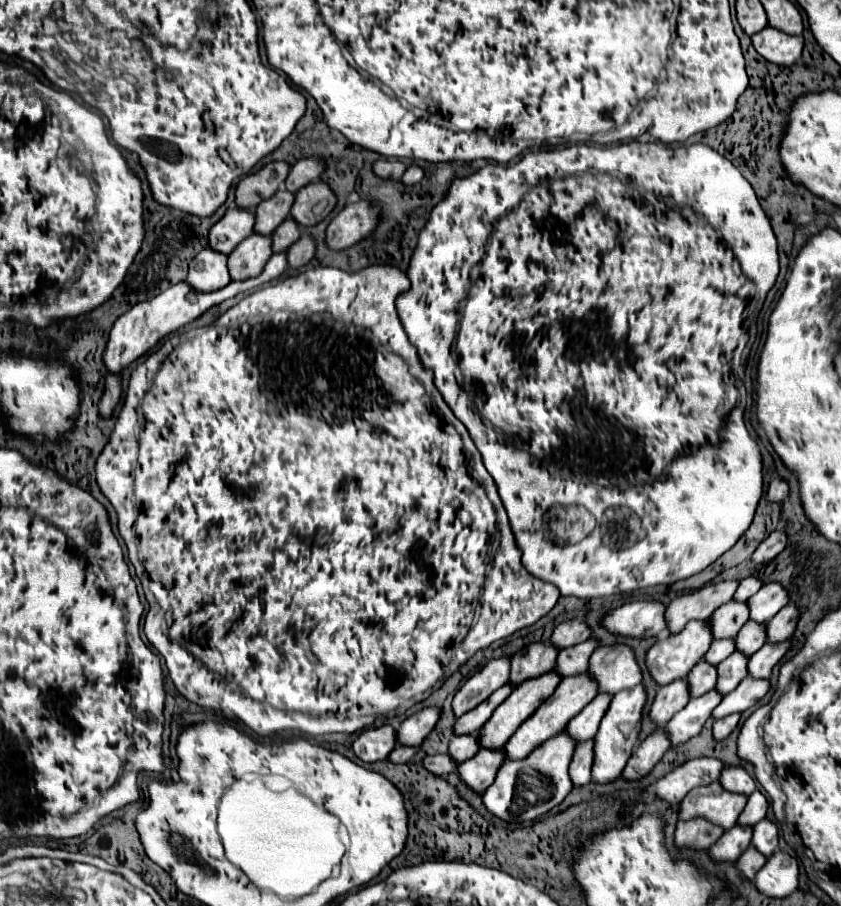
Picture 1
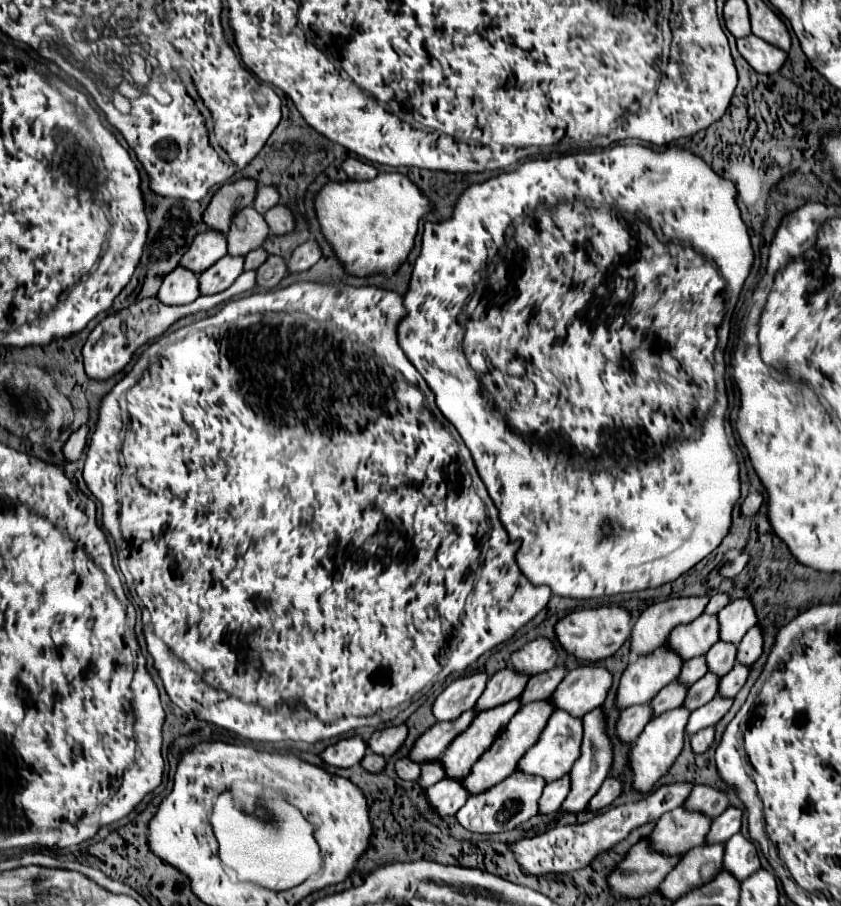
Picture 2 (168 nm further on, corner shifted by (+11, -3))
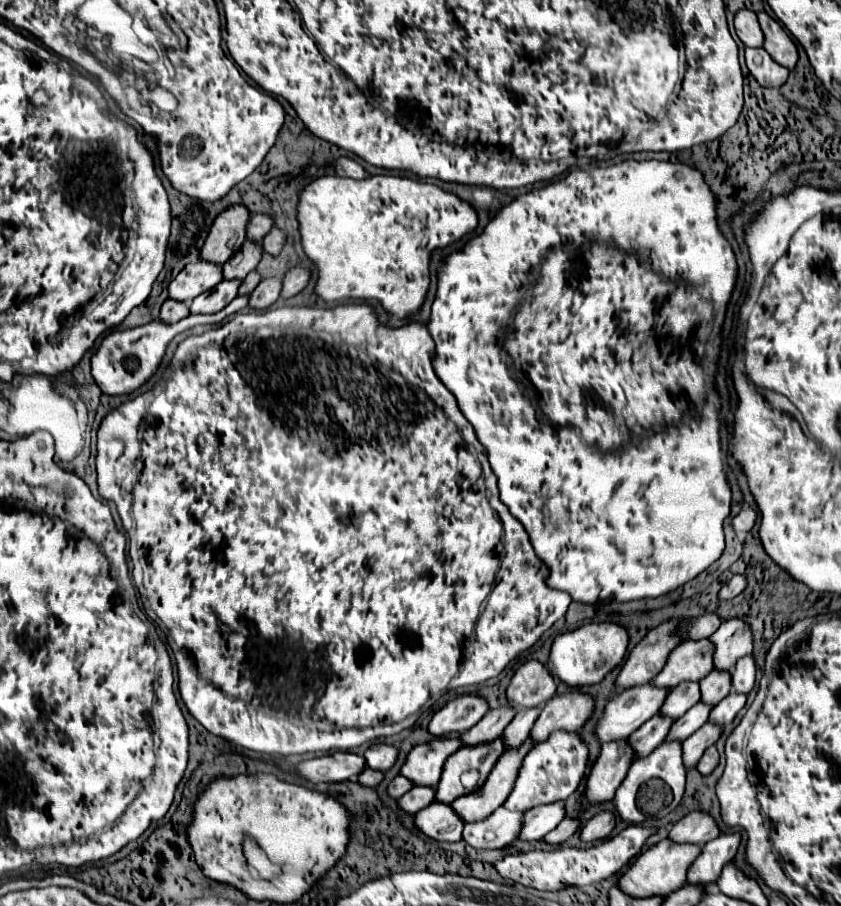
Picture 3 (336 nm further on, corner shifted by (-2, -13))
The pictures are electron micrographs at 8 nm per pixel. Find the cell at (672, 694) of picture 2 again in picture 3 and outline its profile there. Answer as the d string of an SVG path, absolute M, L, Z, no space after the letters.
M655 715L647 723L643 723L643 727L639 727L639 731L635 731L627 739L629 747L633 747L635 761L641 757L647 757L655 747L659 747L663 743L663 739L667 737L671 725L673 725L673 719L661 717L661 715Z

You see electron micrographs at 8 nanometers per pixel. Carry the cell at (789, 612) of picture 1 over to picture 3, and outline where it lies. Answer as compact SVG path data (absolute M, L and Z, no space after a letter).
M745 655L735 665L735 673L731 673L731 685L737 693L749 693L755 685L755 661L753 655Z

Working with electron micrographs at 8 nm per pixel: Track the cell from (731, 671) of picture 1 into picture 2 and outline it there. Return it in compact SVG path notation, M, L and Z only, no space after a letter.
M706 673L702 679L698 679L686 695L684 705L688 705L688 709L698 709L702 705L706 705L718 691L718 677L714 677L712 673Z

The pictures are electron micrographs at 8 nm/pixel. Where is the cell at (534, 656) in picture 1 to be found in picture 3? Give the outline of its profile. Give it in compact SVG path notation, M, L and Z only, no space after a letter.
M513 705L489 711L475 727L471 727L469 731L465 731L459 737L461 745L475 747L475 745L483 745L483 743L491 743L491 741L499 739L503 735L503 729L507 727L507 723L515 717L515 713L517 713L517 709Z

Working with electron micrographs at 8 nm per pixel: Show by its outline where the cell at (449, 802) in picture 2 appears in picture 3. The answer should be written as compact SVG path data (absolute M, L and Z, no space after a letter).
M431 803L415 813L415 827L435 841L461 841L463 821L445 803Z

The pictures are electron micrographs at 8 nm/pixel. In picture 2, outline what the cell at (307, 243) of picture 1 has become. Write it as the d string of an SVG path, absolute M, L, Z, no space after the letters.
M270 255L260 267L258 267L258 285L264 289L272 289L278 285L278 281L288 273L286 261L282 255Z

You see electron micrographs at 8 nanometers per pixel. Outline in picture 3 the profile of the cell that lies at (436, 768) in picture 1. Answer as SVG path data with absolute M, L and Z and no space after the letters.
M395 777L389 785L387 785L387 793L389 793L389 797L393 797L393 799L397 799L399 795L405 795L407 791L411 789L411 781L409 779L405 779L405 777Z

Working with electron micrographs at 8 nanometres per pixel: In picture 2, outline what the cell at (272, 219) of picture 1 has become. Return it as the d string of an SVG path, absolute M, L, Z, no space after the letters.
M246 207L234 217L228 231L228 255L246 255L260 247L268 235L270 229L264 215L260 215L254 207Z

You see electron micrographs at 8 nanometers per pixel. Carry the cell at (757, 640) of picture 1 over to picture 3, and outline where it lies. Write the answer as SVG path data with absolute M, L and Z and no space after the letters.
M711 671L707 677L699 681L701 687L701 703L717 705L731 691L731 673L727 671Z

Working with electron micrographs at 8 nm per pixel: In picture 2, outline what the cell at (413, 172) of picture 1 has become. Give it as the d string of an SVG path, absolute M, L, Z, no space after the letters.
M398 172L380 173L372 181L328 183L316 197L316 215L324 235L340 261L346 263L346 271L358 277L372 273L392 275L408 257L418 221L426 213L426 199L418 187Z

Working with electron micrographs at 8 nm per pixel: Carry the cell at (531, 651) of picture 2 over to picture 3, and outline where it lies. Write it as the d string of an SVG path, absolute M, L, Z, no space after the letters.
M527 661L523 663L509 687L507 687L507 701L515 707L541 707L555 695L555 679L549 675L549 671L539 661Z

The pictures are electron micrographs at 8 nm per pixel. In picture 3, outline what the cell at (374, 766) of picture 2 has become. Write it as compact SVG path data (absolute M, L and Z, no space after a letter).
M363 769L363 773L359 773L357 783L361 783L363 787L377 787L383 781L383 773L373 771L373 769Z

